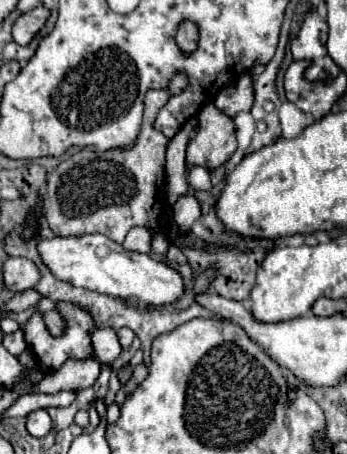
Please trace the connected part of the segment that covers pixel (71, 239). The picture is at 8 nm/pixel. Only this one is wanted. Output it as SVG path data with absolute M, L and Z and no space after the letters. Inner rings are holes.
M103 234L45 238L37 242L37 252L57 280L113 298L123 298L127 302L143 306L171 306L185 290L183 278L175 268L153 260L149 254L129 252Z

